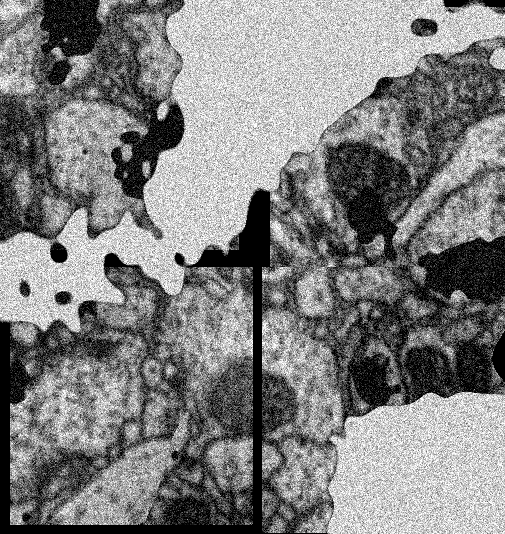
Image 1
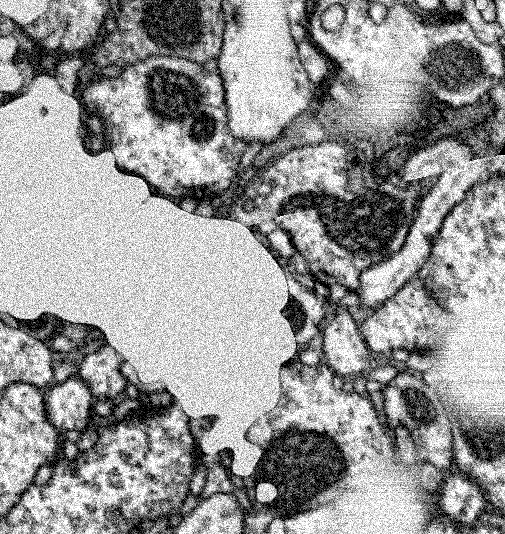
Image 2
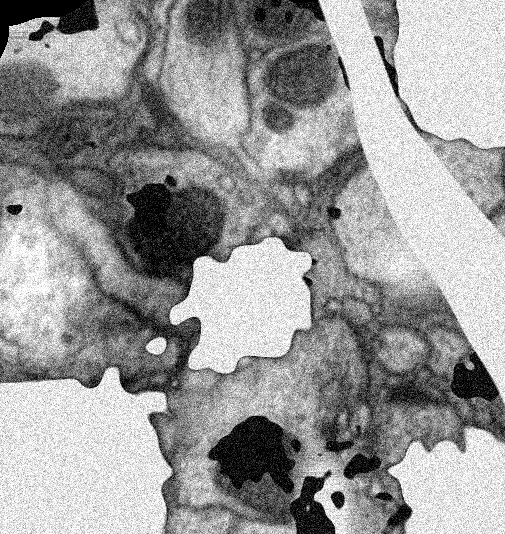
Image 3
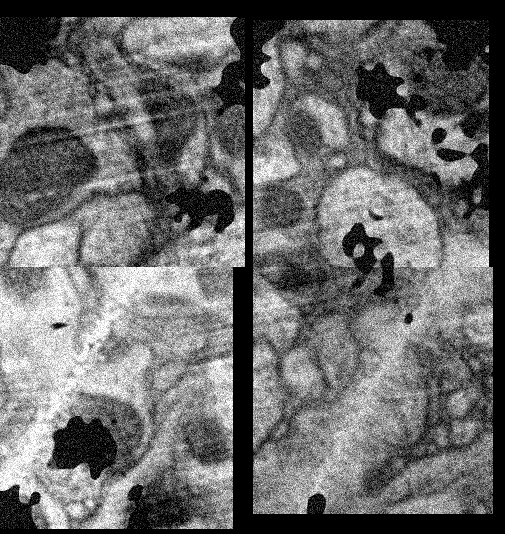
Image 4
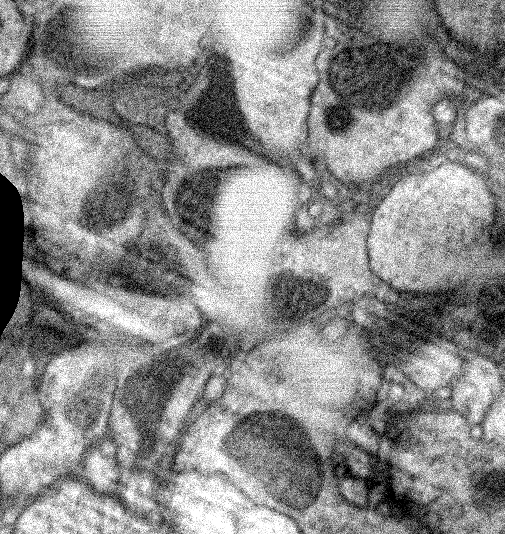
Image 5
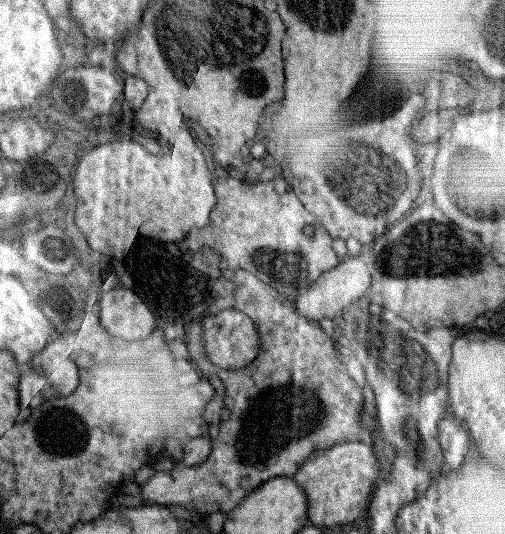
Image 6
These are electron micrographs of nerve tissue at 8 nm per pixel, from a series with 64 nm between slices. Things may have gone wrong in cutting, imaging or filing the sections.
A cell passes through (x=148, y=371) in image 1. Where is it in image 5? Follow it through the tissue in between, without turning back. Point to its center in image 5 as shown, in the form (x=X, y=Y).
(x=360, y=431)

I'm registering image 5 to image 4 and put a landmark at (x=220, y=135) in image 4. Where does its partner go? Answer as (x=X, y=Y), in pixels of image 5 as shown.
(x=97, y=412)

